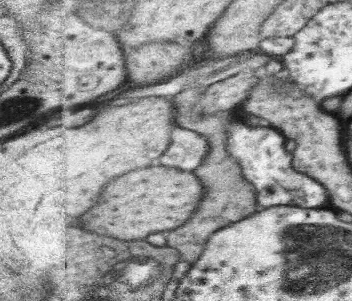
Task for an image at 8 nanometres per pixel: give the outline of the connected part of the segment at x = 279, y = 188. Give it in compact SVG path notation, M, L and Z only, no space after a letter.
M244 114L234 116L230 120L230 134L228 143L231 156L235 157L244 168L245 180L249 180L257 190L260 206L303 206L303 208L325 208L329 202L327 188L317 182L315 178L297 172L294 154L287 150L289 138L279 129L268 123L253 127L246 122Z

